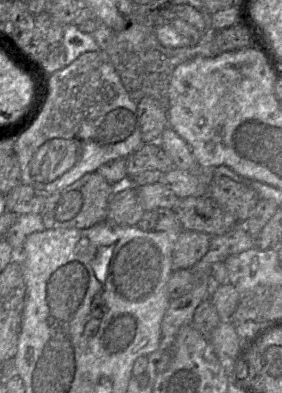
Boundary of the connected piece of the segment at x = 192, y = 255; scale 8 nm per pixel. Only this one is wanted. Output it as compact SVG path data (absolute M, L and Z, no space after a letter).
M182 230L174 241L173 271L191 269L207 253L211 236L206 233Z

